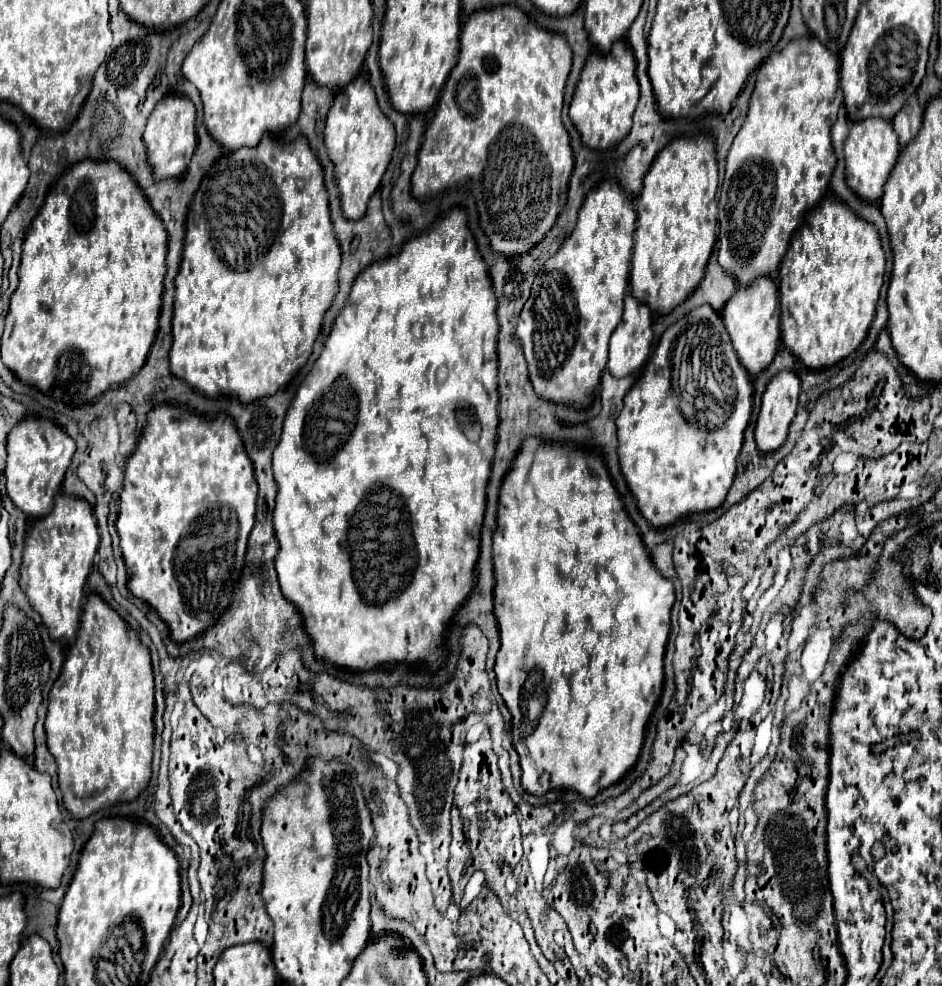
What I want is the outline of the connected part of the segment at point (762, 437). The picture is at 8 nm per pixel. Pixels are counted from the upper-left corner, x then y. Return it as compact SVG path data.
M781 370L767 384L755 428L757 448L765 454L777 450L785 442L787 428L797 410L799 392L801 382L791 370Z

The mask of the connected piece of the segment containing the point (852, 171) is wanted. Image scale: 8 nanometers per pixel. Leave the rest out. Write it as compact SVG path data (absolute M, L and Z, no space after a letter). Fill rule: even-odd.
M869 118L869 122L855 122L843 144L845 178L847 178L849 188L867 202L879 200L883 194L883 184L891 168L895 166L899 150L901 146L893 130L893 124L885 122L885 118Z

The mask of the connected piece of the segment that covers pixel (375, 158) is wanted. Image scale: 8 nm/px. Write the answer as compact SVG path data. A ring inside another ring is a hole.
M357 76L353 82L349 82L349 86L345 86L345 90L335 96L333 106L327 114L325 144L329 158L335 164L343 214L349 220L361 218L367 210L369 198L381 184L381 178L395 148L393 124L389 122L389 118L385 118L385 114L381 114L381 108L377 106L377 98L373 94L373 86L369 86L367 76Z

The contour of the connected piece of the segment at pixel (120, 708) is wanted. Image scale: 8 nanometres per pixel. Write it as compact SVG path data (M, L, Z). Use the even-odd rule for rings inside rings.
M89 594L77 640L49 694L45 720L47 746L59 768L59 792L73 818L87 818L115 802L131 802L147 786L155 734L153 712L149 650L99 594Z

